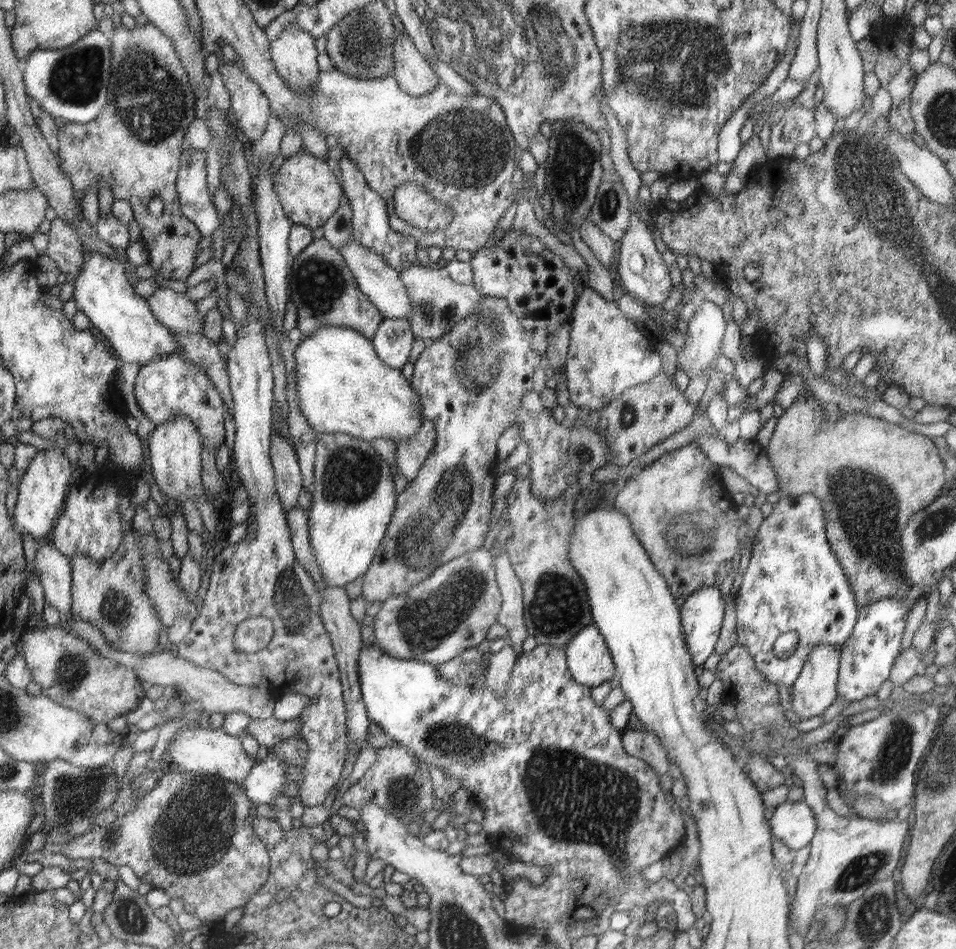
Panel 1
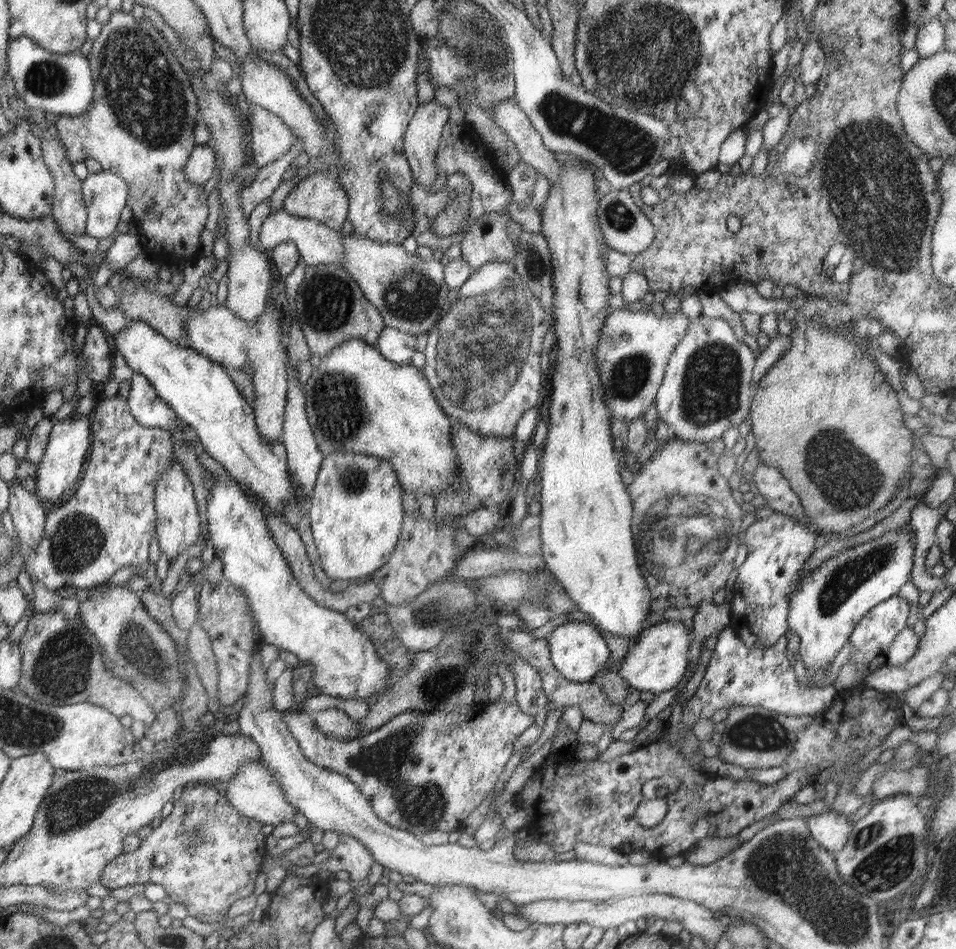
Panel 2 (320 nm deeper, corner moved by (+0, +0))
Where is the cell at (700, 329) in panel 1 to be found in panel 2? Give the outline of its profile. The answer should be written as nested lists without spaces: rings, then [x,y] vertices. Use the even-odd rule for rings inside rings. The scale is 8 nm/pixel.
[[[701,315],[690,322],[686,336],[672,351],[665,375],[655,396],[656,412],[661,422],[666,422],[670,435],[681,438],[682,441],[696,441],[710,444],[723,436],[732,427],[738,427],[742,422],[748,421],[749,410],[753,401],[752,368],[758,354],[749,348],[743,341],[738,341],[728,321],[717,317],[710,318]]]

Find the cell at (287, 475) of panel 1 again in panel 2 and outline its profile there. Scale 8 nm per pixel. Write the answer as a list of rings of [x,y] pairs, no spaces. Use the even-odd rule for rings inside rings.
[[[225,305],[211,306],[206,311],[196,313],[196,307],[189,307],[191,312],[185,320],[185,330],[190,348],[203,354],[214,362],[228,368],[243,368],[250,374],[254,390],[253,413],[261,435],[268,441],[280,441],[285,424],[285,408],[288,404],[289,374],[286,370],[286,350],[282,344],[282,316],[276,309],[268,306],[258,321],[248,322],[240,318]]]

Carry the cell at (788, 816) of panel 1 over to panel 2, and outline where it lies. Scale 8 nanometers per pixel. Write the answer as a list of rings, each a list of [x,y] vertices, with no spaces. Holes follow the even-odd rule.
[[[835,811],[806,818],[811,836],[826,850],[836,853],[846,846],[854,823]]]

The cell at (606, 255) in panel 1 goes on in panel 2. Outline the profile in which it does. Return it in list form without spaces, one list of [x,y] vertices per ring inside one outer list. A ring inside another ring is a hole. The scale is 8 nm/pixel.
[[[513,101],[499,102],[492,110],[492,119],[511,138],[522,161],[532,165],[538,173],[544,173],[551,186],[558,182],[561,163],[543,143],[542,137],[532,127],[526,114]]]

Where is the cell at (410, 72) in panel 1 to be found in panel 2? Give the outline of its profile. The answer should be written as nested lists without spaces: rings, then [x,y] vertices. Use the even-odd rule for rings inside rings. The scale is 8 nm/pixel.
[[[436,100],[418,105],[417,113],[413,115],[412,121],[409,123],[409,128],[406,130],[404,138],[404,153],[408,158],[409,165],[412,167],[416,183],[420,186],[426,186],[430,192],[430,187],[437,178],[437,164],[435,154],[441,147],[441,136],[444,126],[449,120],[449,108],[445,107]]]

